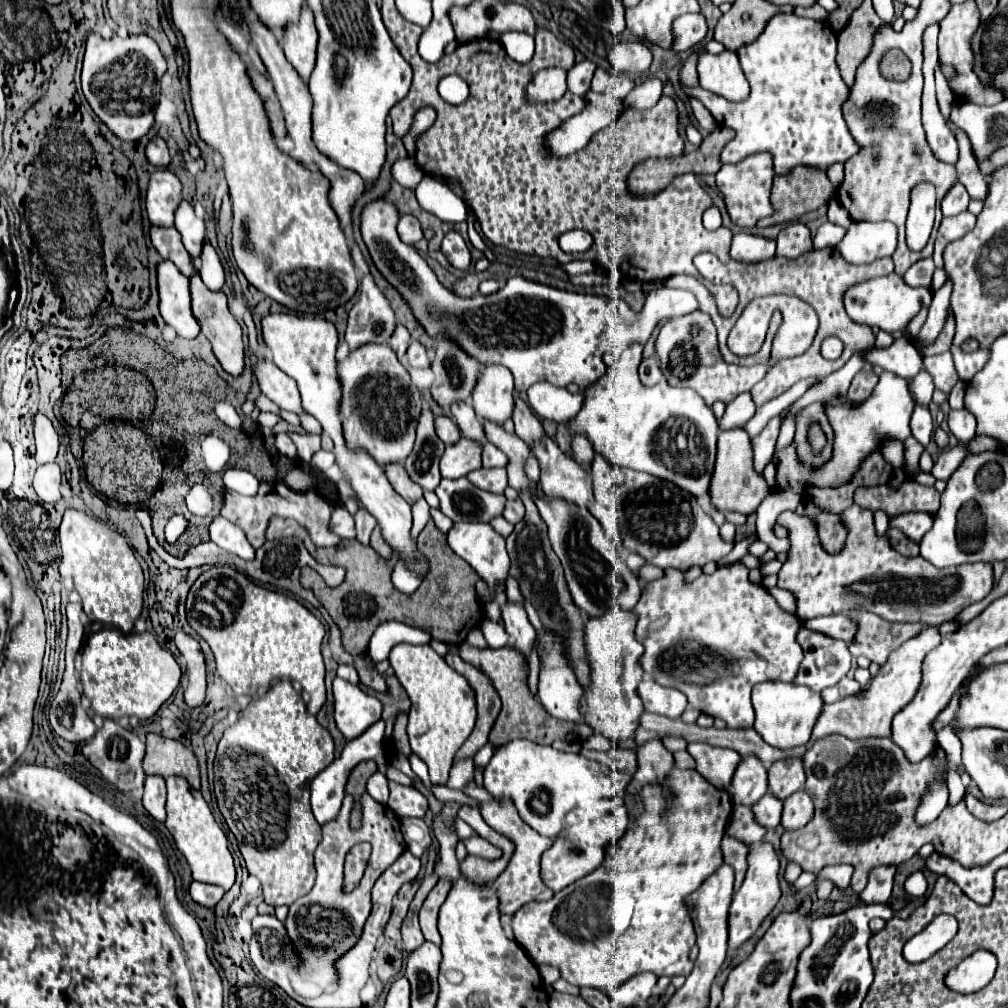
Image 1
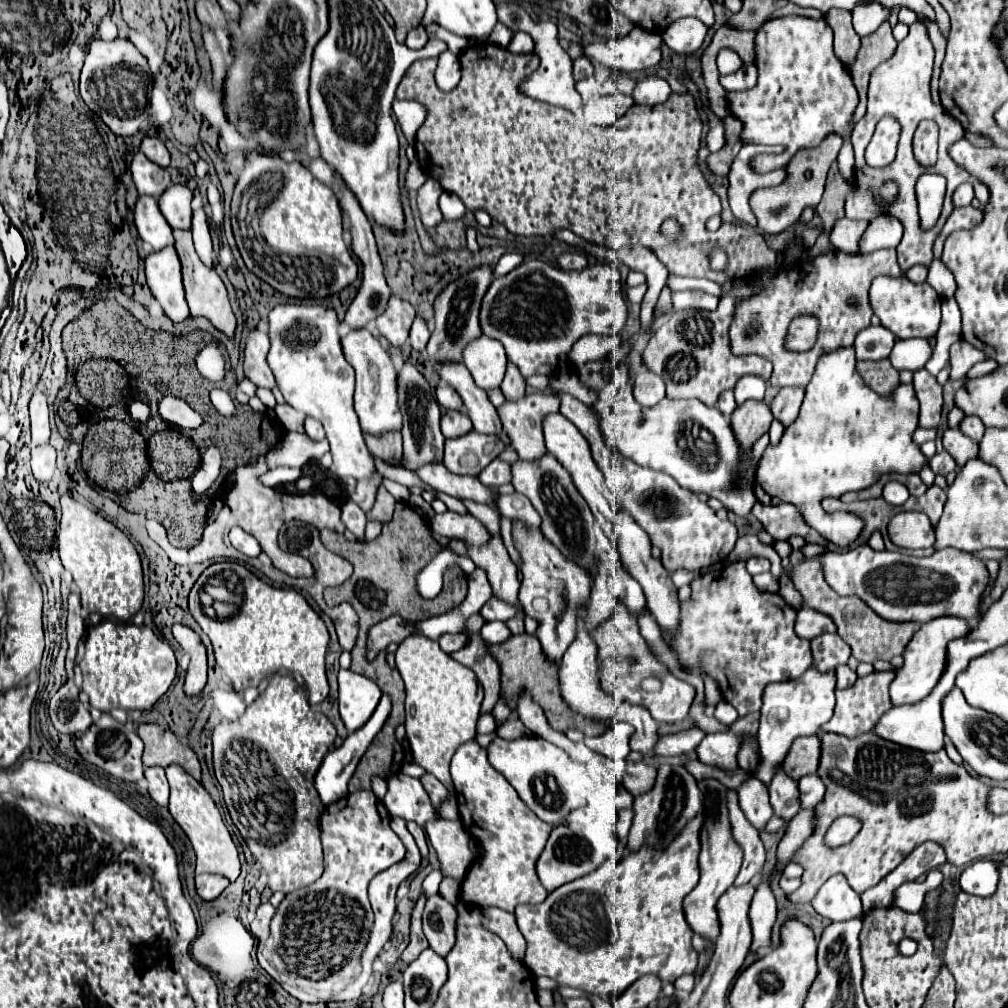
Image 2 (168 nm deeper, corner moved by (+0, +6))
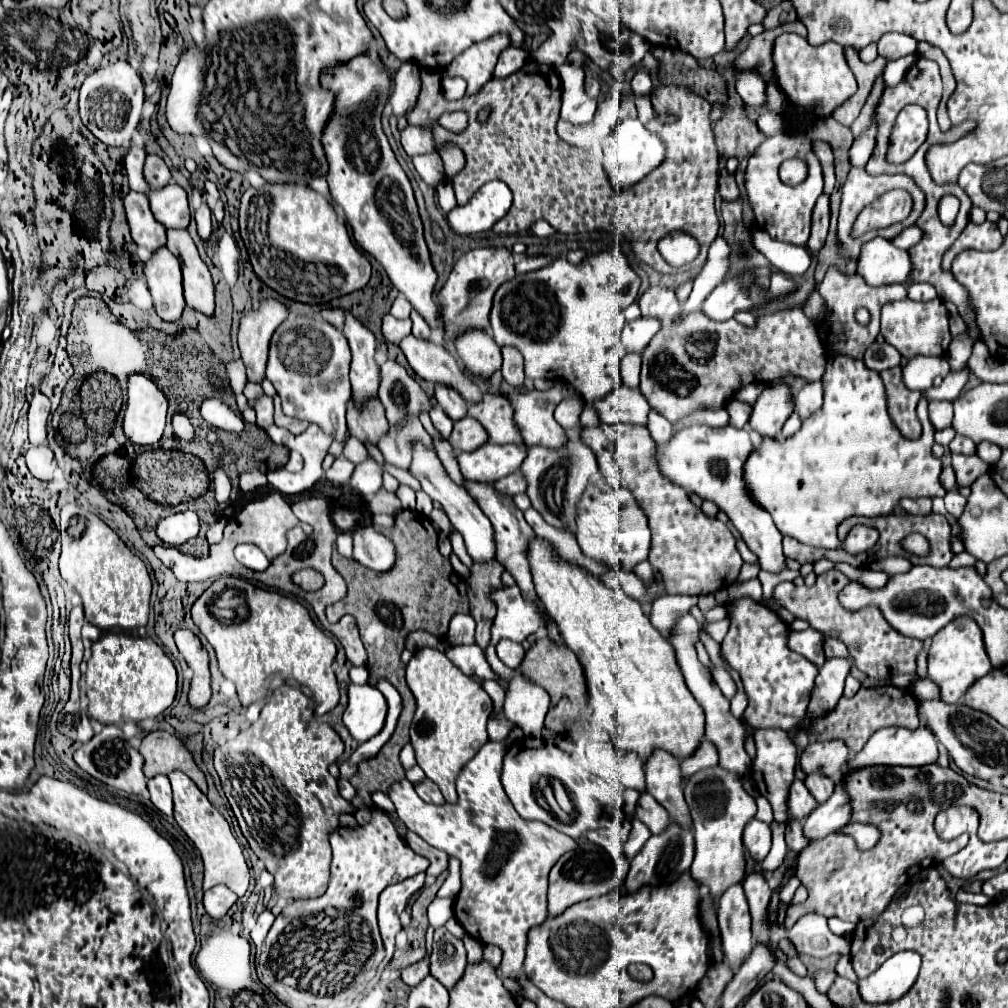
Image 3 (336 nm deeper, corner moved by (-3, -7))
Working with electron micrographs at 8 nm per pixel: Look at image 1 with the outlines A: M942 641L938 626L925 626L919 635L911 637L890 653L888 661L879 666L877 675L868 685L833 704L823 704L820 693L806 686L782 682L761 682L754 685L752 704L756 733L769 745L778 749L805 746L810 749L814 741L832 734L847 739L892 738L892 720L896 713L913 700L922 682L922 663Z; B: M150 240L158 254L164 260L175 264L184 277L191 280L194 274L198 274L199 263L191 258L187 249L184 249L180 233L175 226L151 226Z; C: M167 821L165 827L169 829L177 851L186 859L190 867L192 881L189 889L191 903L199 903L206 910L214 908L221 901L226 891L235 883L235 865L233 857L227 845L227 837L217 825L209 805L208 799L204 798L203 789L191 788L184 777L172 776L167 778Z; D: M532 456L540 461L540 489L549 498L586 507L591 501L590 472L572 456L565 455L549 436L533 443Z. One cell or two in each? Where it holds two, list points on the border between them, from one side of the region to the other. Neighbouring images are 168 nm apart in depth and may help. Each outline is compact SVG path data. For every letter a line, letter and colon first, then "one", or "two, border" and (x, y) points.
A: two, border (823, 704), (813, 725), (805, 745)
B: one
C: two, border (195, 881), (217, 884), (225, 891)
D: one

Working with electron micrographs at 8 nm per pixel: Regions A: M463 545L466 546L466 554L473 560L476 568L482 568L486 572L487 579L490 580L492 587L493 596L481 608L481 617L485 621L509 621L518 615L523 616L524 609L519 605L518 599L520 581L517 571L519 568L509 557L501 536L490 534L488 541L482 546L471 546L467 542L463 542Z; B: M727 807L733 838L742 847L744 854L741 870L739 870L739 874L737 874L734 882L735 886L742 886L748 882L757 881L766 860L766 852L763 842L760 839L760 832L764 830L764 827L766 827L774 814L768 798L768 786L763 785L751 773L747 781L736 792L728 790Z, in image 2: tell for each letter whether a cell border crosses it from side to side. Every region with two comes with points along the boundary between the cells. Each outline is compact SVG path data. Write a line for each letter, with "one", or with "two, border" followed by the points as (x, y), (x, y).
A: two, border (493, 594), (504, 601), (518, 605)
B: two, border (736, 792), (737, 804), (744, 817), (756, 830), (760, 831)

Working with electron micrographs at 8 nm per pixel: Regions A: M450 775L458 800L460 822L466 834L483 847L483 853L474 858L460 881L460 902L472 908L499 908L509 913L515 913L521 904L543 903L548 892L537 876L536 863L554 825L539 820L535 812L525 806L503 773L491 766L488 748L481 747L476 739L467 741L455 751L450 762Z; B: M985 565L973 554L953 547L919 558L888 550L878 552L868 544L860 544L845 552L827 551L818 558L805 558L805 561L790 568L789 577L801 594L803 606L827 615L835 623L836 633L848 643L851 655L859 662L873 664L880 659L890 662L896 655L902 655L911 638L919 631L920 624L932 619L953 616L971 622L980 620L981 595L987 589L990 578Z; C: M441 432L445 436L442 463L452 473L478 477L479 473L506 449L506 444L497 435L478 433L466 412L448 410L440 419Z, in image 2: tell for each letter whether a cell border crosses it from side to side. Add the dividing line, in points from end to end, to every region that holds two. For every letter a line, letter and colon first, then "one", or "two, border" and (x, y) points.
A: one
B: two, border (818, 557), (824, 578), (839, 594), (859, 596), (884, 618), (919, 624)
C: two, border (472, 430), (460, 436), (445, 438)

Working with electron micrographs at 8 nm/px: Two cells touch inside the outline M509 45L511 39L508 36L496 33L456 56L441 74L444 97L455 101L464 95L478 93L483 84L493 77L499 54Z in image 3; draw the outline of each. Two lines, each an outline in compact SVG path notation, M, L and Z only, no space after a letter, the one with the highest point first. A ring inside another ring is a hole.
M496 33L494 36L474 43L456 56L448 66L443 69L447 76L460 76L466 80L465 95L478 93L483 84L493 77L500 52L511 45L508 36Z
M441 74L441 87L444 97L450 101L455 101L465 95L467 83L466 80L463 80L460 76L447 76Z

